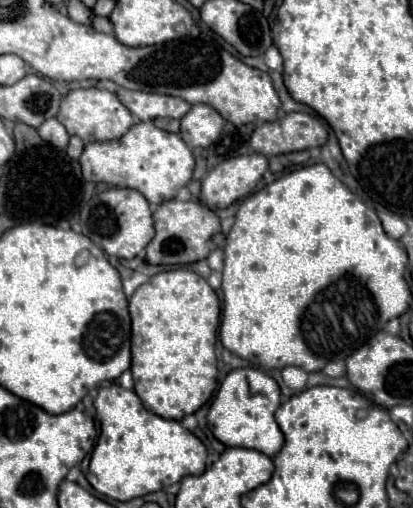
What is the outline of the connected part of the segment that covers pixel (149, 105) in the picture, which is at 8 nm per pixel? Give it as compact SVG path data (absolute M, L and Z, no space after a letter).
M100 80L98 88L104 88L116 94L118 100L142 122L154 120L154 118L182 118L190 110L190 104L182 98L152 94L152 92L136 92L136 90L122 88L110 80Z

